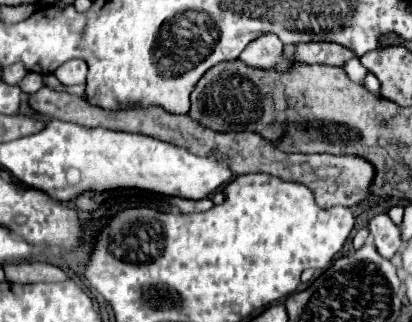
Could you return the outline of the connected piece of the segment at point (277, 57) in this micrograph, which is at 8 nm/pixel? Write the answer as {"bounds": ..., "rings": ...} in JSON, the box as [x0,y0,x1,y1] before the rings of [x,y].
{"bounds":[240,34,288,70],"rings":[[[262,34],[260,38],[252,40],[244,52],[240,54],[240,60],[244,60],[250,66],[256,68],[270,68],[276,66],[280,70],[288,68],[288,64],[284,64],[282,60],[282,40],[276,34]]]}

